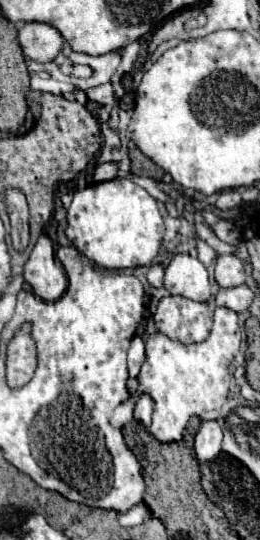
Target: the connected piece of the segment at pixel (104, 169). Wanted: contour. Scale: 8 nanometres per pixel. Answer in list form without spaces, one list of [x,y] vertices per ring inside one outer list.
[[[99,163],[93,179],[95,181],[109,181],[109,179],[115,179],[115,173],[117,173],[117,167],[113,163]]]

